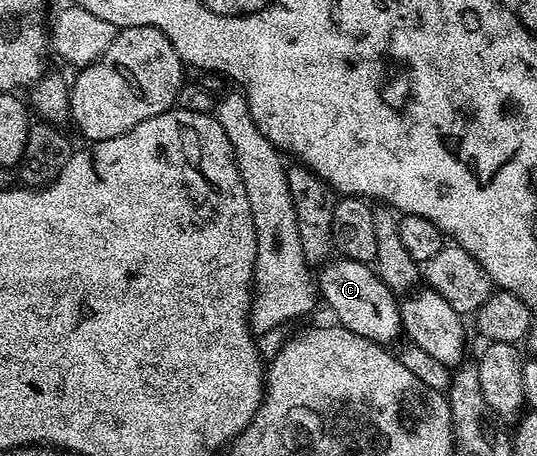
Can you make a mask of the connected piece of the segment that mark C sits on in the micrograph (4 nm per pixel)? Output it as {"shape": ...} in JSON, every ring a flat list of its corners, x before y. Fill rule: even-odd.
{"shape":[[334,258,321,265,319,272,322,273,319,276,317,273,316,276,317,291,321,299,323,296,327,306,334,311,334,316,338,319,335,321,341,327,383,346,390,346,397,336,403,335,399,301,371,265,345,258]]}

